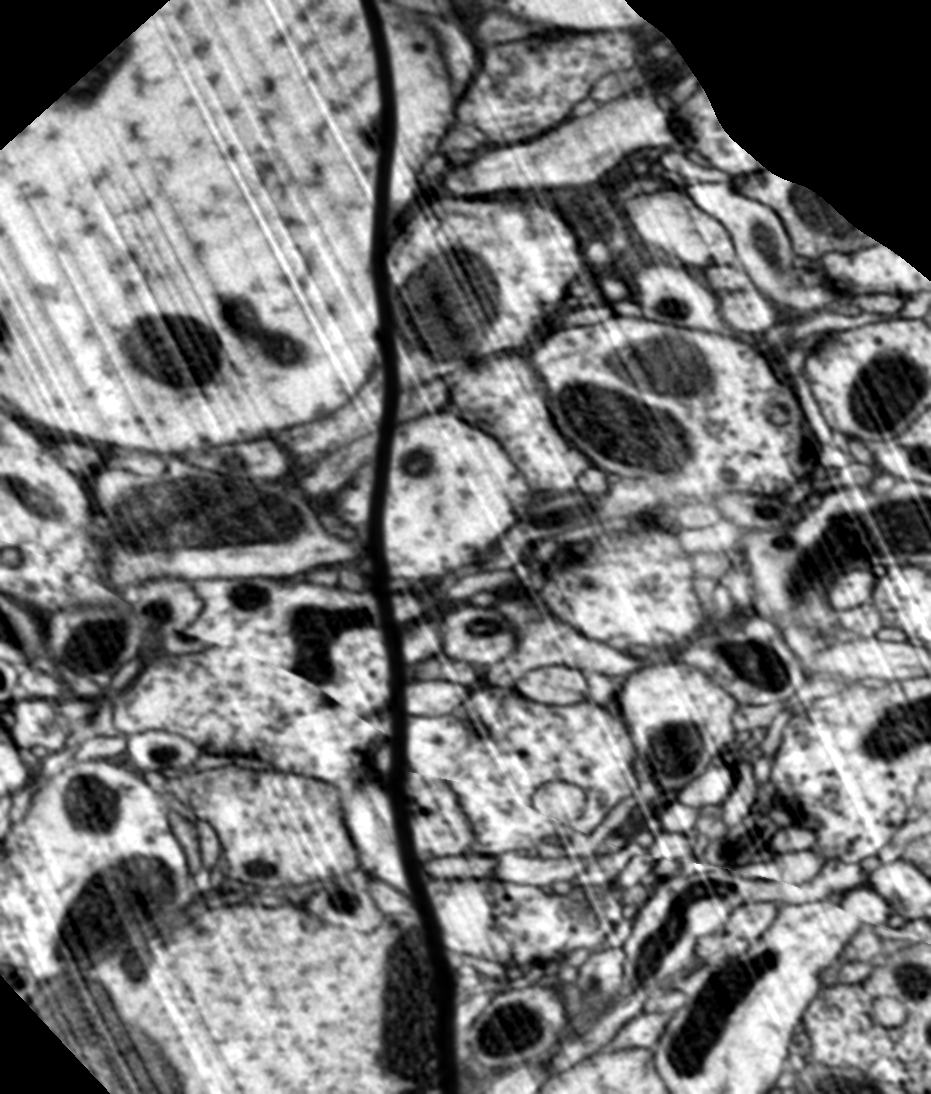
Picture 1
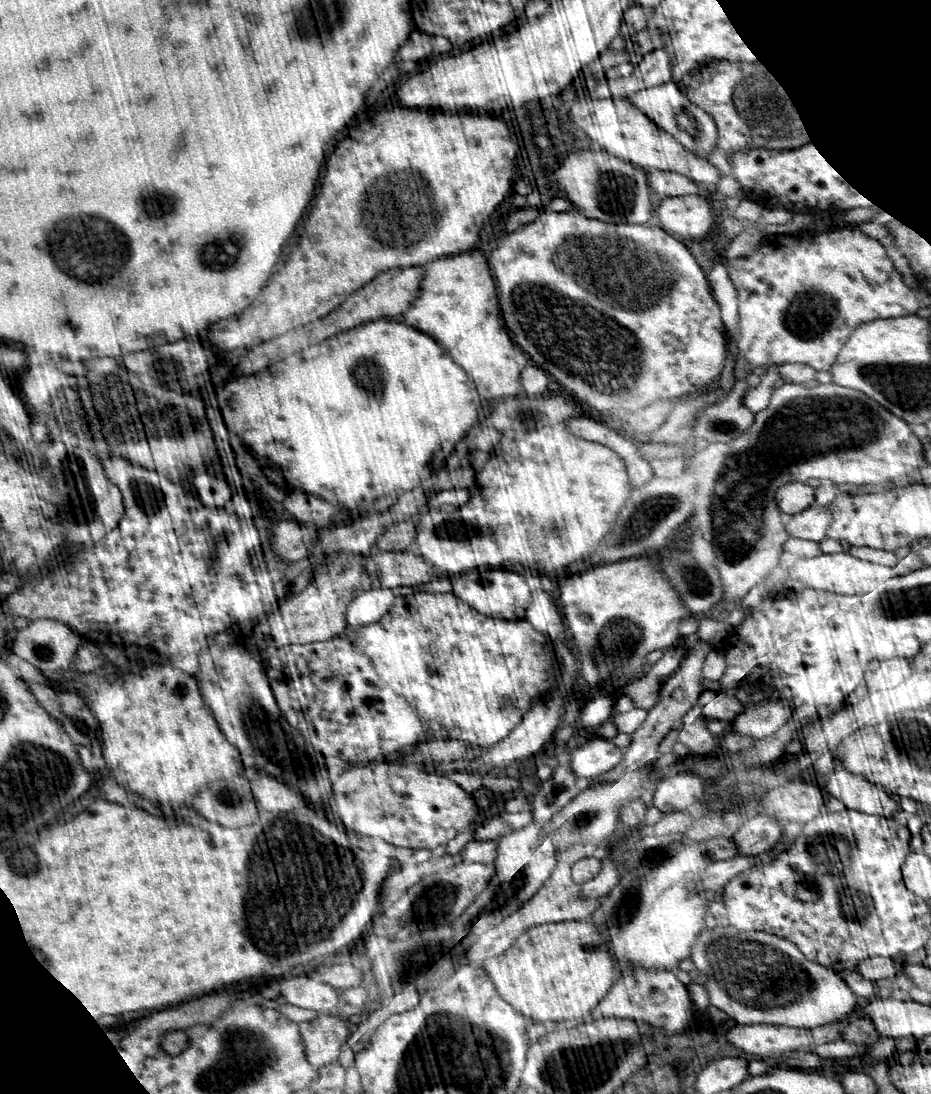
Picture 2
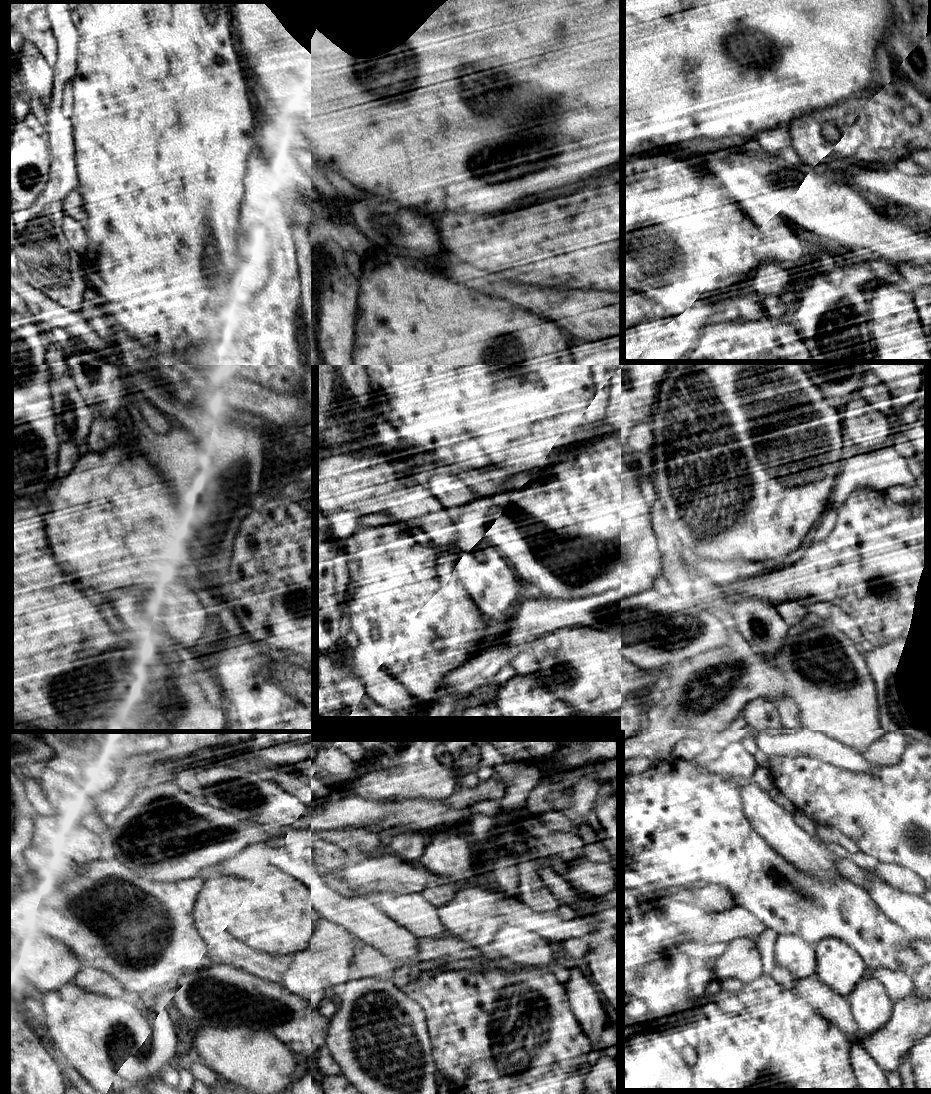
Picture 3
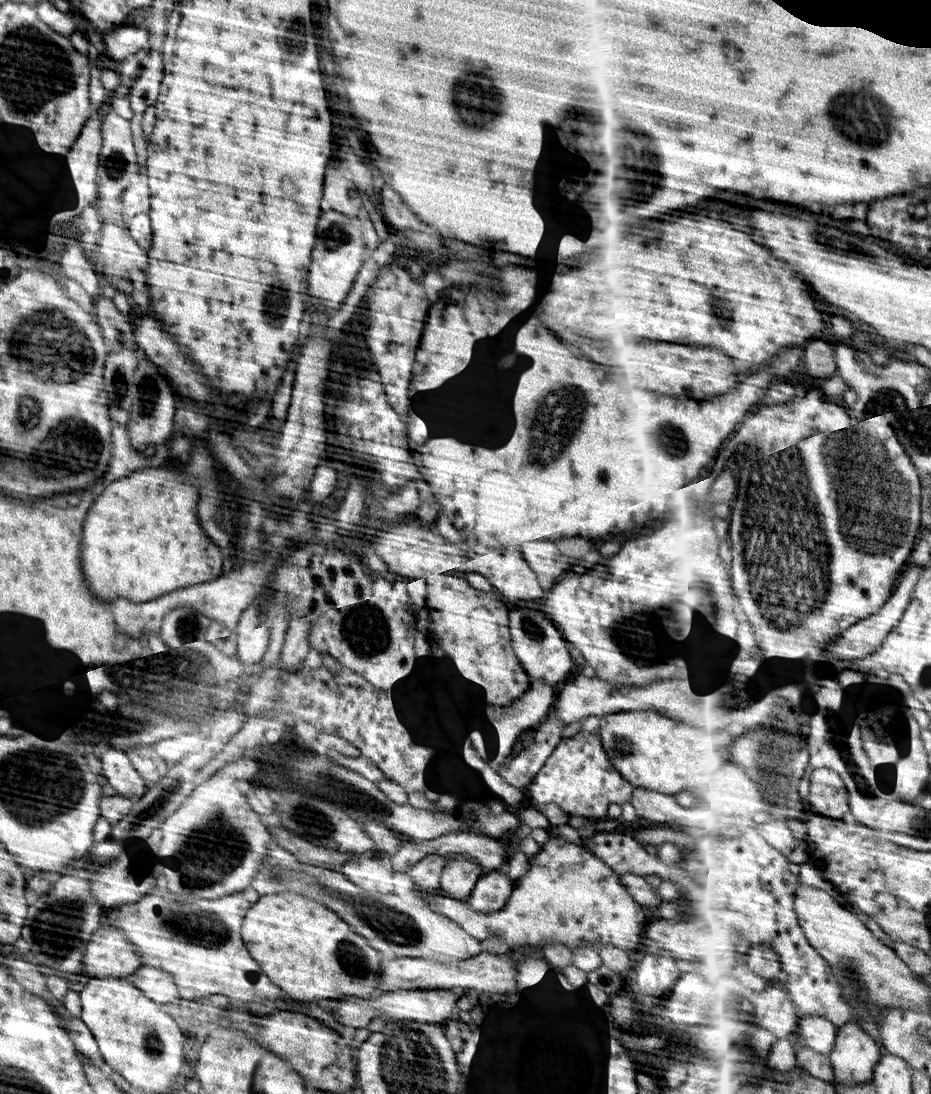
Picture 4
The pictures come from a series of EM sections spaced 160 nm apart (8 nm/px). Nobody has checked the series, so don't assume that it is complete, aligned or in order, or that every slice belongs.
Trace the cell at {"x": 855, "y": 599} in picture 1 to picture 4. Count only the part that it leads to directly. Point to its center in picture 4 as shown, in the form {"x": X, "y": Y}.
{"x": 828, "y": 795}

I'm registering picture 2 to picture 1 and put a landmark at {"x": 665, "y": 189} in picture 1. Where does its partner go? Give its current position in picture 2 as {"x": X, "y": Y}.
{"x": 610, "y": 92}

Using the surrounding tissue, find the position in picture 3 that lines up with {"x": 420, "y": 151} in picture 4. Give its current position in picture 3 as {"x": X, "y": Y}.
{"x": 326, "y": 110}

